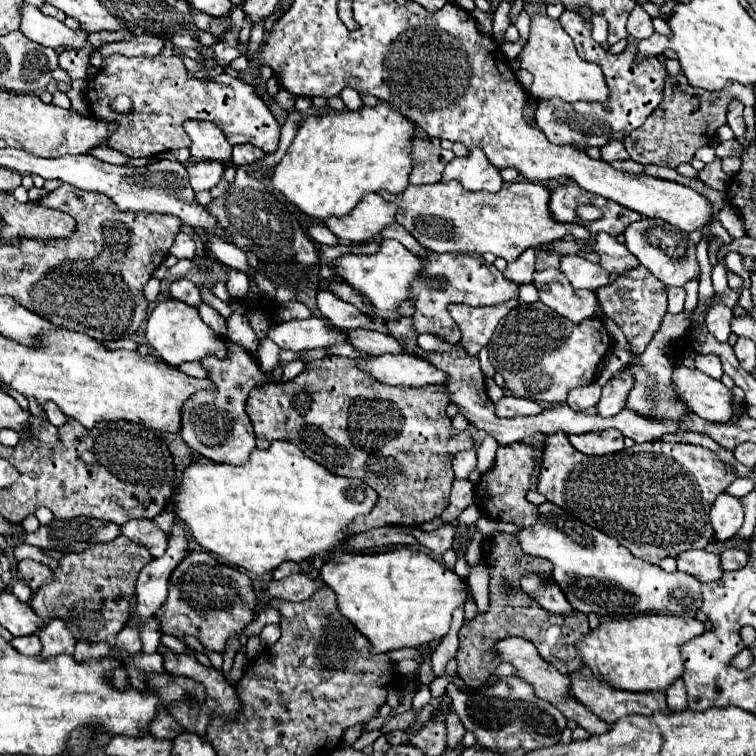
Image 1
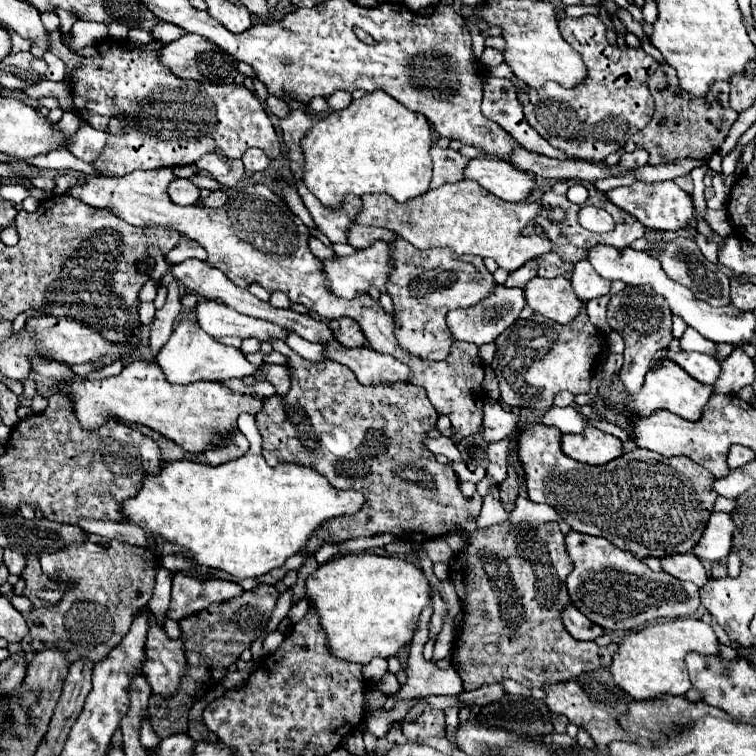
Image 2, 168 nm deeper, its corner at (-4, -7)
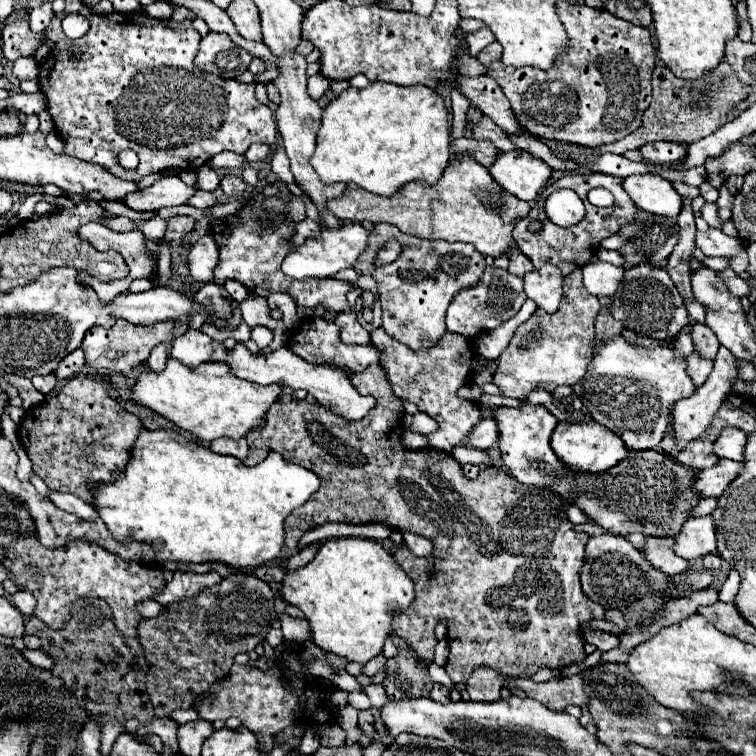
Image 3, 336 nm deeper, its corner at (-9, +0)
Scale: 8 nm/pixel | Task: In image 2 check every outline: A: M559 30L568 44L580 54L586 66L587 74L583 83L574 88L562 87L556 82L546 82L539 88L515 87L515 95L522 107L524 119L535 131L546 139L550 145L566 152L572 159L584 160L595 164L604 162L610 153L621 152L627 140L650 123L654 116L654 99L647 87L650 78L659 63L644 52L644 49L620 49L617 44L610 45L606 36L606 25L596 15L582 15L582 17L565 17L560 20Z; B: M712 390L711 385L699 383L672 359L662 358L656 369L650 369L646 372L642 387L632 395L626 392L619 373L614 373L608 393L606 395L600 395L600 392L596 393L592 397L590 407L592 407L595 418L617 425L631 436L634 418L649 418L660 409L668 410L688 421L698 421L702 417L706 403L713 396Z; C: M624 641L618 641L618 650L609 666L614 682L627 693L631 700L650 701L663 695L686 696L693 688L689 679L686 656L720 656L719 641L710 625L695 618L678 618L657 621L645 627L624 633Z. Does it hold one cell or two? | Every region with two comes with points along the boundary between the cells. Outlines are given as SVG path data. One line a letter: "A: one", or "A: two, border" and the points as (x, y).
A: one
B: one
C: one

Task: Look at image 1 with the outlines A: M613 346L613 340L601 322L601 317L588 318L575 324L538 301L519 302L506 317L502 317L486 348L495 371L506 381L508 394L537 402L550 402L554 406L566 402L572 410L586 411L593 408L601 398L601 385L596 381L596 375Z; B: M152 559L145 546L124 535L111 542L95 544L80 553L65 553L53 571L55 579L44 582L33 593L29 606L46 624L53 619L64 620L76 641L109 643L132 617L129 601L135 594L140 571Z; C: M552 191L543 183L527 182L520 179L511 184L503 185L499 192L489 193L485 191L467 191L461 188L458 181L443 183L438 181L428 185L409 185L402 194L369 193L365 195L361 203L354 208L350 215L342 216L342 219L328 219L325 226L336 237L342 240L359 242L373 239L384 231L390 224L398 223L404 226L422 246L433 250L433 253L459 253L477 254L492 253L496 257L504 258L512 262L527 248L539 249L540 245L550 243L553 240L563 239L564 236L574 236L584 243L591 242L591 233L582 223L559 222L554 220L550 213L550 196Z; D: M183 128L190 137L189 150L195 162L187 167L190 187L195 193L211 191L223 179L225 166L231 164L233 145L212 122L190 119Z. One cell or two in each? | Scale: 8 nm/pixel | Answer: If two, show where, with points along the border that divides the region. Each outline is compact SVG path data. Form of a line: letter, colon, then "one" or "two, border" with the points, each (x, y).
A: two, border (595, 381), (575, 387), (567, 395), (566, 401)
B: one
C: two, border (382, 194), (384, 198), (395, 203), (403, 211), (396, 215), (397, 222)
D: two, border (194, 161), (213, 159), (225, 165)

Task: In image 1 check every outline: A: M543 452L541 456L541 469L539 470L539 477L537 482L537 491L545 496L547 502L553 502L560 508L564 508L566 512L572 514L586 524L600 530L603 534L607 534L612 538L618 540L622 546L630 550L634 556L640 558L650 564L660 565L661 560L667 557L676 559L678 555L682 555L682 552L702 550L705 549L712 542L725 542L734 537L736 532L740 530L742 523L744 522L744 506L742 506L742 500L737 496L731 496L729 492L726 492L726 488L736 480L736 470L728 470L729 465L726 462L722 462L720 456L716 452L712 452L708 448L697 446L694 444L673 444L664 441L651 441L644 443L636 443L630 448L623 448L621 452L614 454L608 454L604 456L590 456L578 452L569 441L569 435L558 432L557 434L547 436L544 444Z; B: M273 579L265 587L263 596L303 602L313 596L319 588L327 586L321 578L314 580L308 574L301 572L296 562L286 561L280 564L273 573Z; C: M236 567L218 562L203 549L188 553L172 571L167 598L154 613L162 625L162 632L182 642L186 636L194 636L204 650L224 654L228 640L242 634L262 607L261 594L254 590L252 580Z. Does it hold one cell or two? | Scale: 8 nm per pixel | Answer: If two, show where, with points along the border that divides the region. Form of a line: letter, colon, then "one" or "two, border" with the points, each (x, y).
A: two, border (725, 491), (715, 499), (709, 511), (709, 519), (716, 538), (715, 541)
B: two, border (300, 572), (292, 573), (279, 579), (272, 579)
C: one

